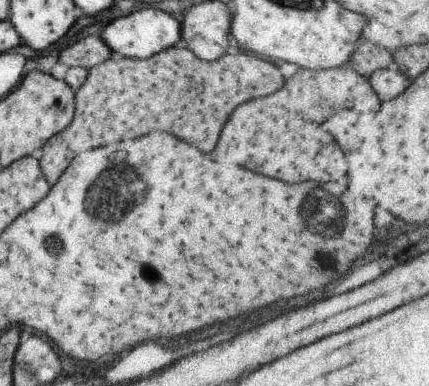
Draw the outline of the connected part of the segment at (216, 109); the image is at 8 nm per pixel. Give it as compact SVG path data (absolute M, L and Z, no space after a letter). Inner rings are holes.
M182 45L172 46L146 61L112 55L108 61L90 68L86 83L75 93L72 123L53 135L43 147L39 166L51 187L82 151L150 135L150 131L170 131L178 135L182 143L192 143L200 151L212 151L218 143L220 129L230 117L228 111L234 111L240 103L250 99L270 95L284 85L278 67L258 55L247 55L242 50L235 56L226 53L210 63L200 61L193 51Z

